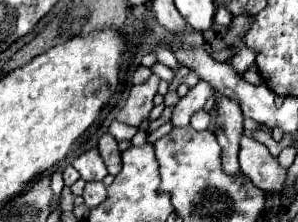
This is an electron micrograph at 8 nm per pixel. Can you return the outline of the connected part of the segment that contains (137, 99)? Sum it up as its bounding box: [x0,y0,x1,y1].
[118,74,160,126]

